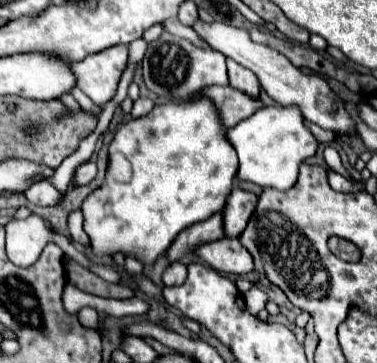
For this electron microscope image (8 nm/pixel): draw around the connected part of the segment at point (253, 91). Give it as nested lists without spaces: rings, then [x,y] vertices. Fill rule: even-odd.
[[[227,59],[227,73],[229,73],[229,83],[239,89],[245,91],[251,97],[259,97],[261,85],[257,81],[257,75],[253,75],[249,69],[241,67],[239,63],[235,63],[233,59]]]

